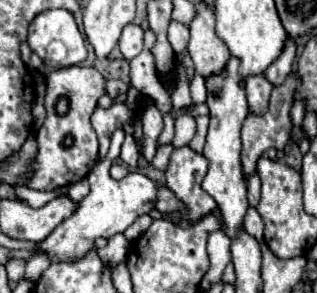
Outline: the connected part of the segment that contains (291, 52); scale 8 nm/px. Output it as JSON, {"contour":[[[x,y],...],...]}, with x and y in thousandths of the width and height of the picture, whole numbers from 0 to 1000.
{"contour":[[[921,133],[902,140],[902,160],[890,174],[890,188],[839,235],[833,263],[845,263],[845,276],[871,297],[871,290],[890,290],[896,270],[909,263],[915,235],[921,235],[921,208],[927,208],[927,188],[934,188],[934,154]]]}

